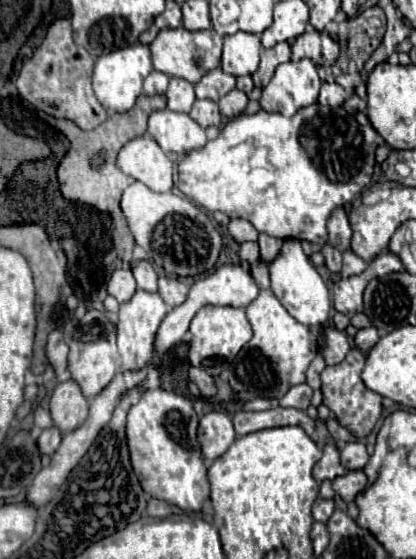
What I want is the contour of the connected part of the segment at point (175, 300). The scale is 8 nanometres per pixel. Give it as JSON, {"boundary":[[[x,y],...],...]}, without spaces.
{"boundary":[[[165,275],[159,277],[159,295],[169,307],[181,305],[187,299],[187,293],[189,293],[189,287],[179,283],[177,279],[167,279]]]}

